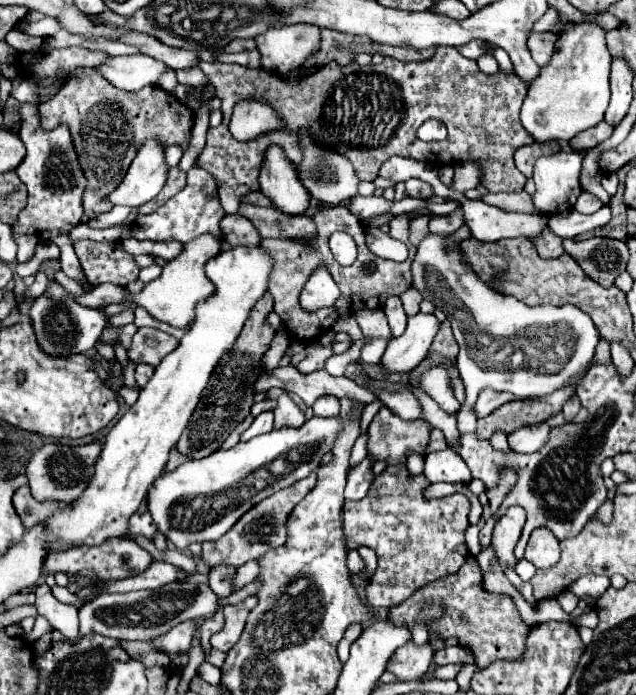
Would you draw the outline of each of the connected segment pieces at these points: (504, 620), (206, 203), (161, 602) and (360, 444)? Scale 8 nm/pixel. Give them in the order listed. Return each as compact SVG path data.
M474 555L466 559L466 563L460 567L458 573L452 573L450 577L442 577L434 583L420 587L410 599L392 607L390 617L392 621L400 621L404 625L408 623L408 629L414 629L420 611L426 607L442 607L444 611L442 617L428 623L428 631L436 639L456 637L462 645L466 645L474 653L478 669L488 667L496 659L518 661L526 651L526 639L532 627L522 621L512 597L502 593L490 593L484 589L482 571Z
M194 165L188 171L186 187L178 195L168 199L158 211L154 211L146 217L138 217L132 223L132 237L150 239L150 241L180 241L182 245L190 243L192 239L196 239L200 235L214 235L216 239L220 239L222 231L220 231L218 221L222 215L224 215L224 209L220 205L216 177L212 173L208 173L206 169L200 169Z
M168 583L164 587L152 591L134 591L112 595L104 593L82 605L78 609L80 619L80 635L106 635L114 639L130 639L130 641L146 641L146 637L156 637L158 633L170 631L174 625L186 619L204 619L218 613L220 597L210 589L208 583Z
M367 433L360 434L358 439L356 440L351 451L349 470L362 462L362 460L367 456L367 440Z

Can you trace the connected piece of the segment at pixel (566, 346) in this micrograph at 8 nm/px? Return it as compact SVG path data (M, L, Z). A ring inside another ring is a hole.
M428 233L420 241L412 261L412 287L448 317L460 345L456 363L466 387L466 401L458 413L462 435L476 431L472 409L482 389L508 391L516 399L546 397L568 381L580 385L594 361L600 335L584 311L574 305L530 307L490 289L466 261L460 243L450 241L450 235Z

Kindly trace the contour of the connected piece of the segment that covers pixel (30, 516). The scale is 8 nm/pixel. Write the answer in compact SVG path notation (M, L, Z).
M28 485L16 489L12 503L14 503L14 509L16 509L16 513L20 515L22 525L24 525L26 529L36 527L36 525L42 523L44 519L48 519L50 513L54 513L54 511L62 511L62 509L70 507L70 503L60 503L60 501L44 501L44 503L36 501L36 499L32 497Z

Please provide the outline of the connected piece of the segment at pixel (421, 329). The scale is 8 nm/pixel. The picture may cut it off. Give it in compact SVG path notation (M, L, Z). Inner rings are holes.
M416 313L408 317L408 327L400 337L388 341L382 365L394 373L412 371L430 351L430 345L440 329L440 321L434 315Z

